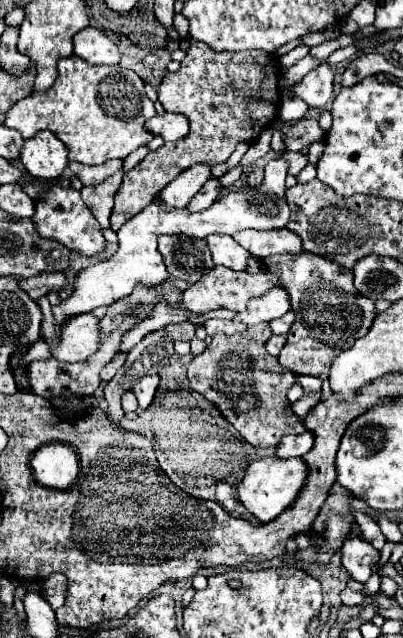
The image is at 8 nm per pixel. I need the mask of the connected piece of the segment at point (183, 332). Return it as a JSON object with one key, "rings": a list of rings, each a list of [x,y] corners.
{"rings":[[[191,322],[167,324],[165,330],[167,330],[167,336],[169,336],[173,342],[177,342],[177,340],[185,340],[185,342],[189,342],[189,340],[195,336],[195,324],[191,324]]]}

